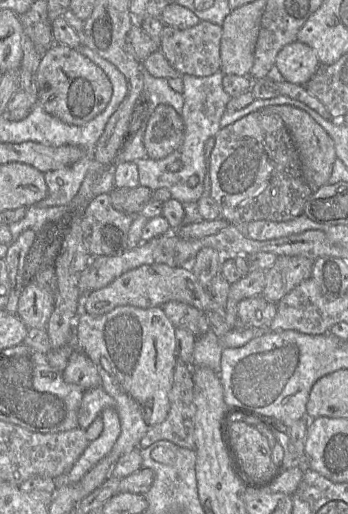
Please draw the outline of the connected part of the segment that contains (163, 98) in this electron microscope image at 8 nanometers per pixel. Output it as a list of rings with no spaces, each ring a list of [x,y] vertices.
[[[143,68],[143,93],[148,104],[146,115],[142,121],[141,129],[146,129],[148,121],[160,104],[172,106],[182,116],[184,105],[183,95],[175,92],[168,84],[166,78],[156,78]]]

